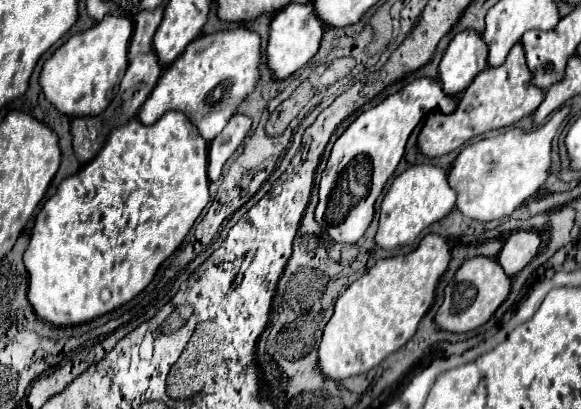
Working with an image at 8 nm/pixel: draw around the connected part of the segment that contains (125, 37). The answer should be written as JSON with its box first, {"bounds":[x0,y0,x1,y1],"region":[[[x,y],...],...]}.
{"bounds":[40,17,132,115],"region":[[[128,17],[102,19],[92,29],[72,35],[44,63],[40,85],[46,99],[64,115],[98,115],[108,107],[118,89],[118,79],[128,65],[128,45],[132,37],[132,21]]]}

